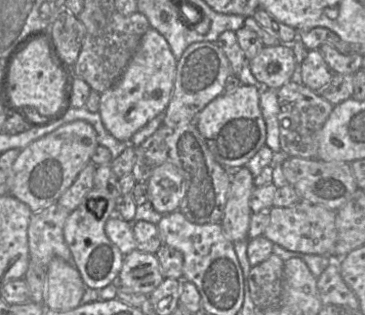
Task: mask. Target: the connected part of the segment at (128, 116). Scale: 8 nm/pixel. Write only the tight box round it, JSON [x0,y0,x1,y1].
[98,28,177,141]

